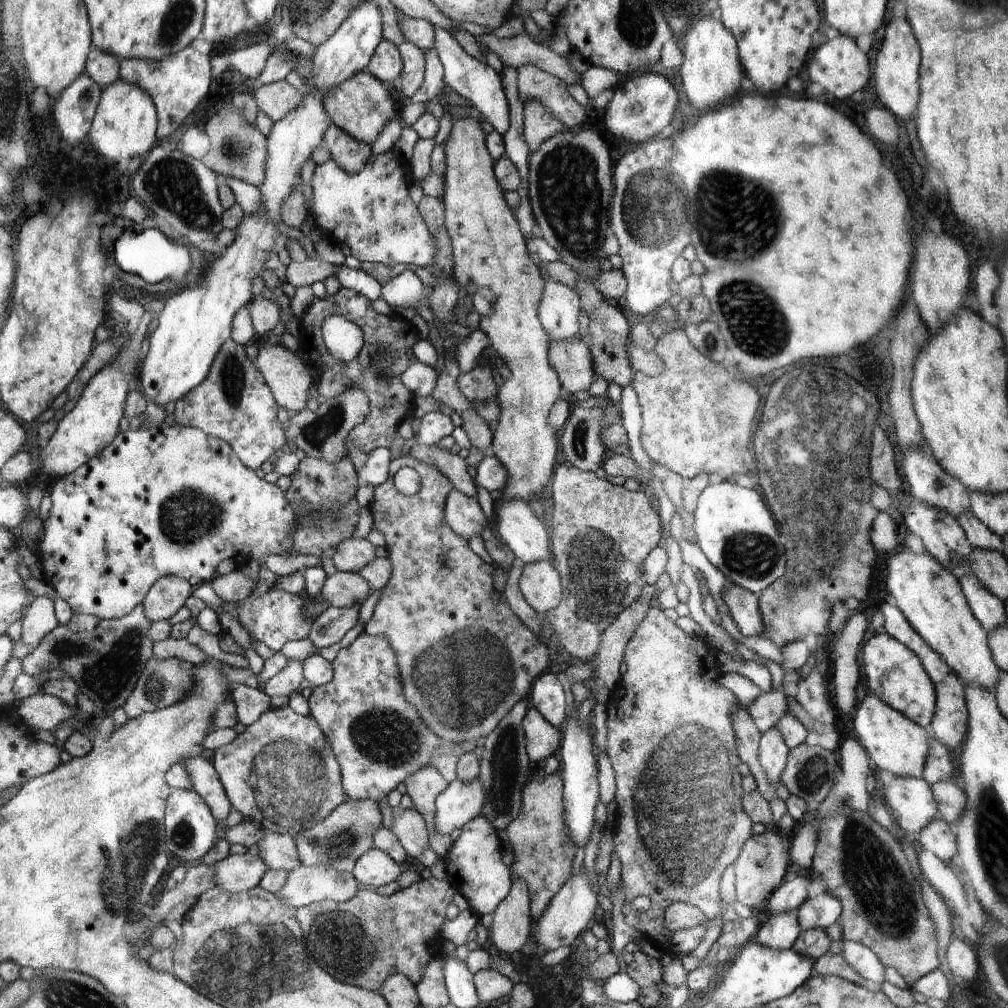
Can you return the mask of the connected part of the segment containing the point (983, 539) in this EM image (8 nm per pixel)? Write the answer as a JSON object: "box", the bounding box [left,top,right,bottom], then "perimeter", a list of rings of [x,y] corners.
{"box":[957,510,1004,555],"perimeter":[[[971,510],[959,515],[957,521],[964,529],[966,540],[972,548],[978,547],[987,551],[998,551],[1004,555],[1002,538],[984,526]]]}

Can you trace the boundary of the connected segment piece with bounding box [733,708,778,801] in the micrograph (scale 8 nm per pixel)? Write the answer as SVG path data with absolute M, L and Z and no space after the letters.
M744 708L735 712L733 719L735 726L735 735L737 740L737 753L742 763L746 763L750 769L750 775L754 777L757 784L757 790L760 794L770 801L775 795L776 782L769 781L759 761L759 740L761 732L754 724L754 720Z

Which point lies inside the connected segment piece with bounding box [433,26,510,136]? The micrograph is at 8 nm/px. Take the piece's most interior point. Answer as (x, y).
(475, 80)

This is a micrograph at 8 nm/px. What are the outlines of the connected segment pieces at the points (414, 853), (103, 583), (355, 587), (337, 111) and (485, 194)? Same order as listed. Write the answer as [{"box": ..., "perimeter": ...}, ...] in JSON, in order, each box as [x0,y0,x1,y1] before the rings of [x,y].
[{"box":[391,808,429,858],"perimeter":[[[414,808],[405,809],[398,818],[394,818],[391,829],[408,856],[416,858],[429,849],[429,834],[424,817]]]},{"box":[38,422,295,619],"perimeter":[[[164,422],[160,426],[121,432],[102,454],[83,464],[76,472],[56,478],[49,496],[53,506],[50,516],[43,521],[43,534],[38,540],[38,556],[44,566],[43,580],[56,589],[59,598],[65,600],[74,613],[96,615],[101,619],[119,619],[130,614],[146,598],[150,587],[163,576],[174,575],[188,580],[196,577],[209,582],[217,575],[218,564],[222,560],[234,558],[236,552],[240,552],[238,556],[250,556],[257,561],[260,558],[266,559],[271,554],[289,554],[292,531],[295,527],[295,512],[285,499],[284,491],[278,488],[276,483],[268,483],[258,477],[256,471],[244,466],[234,449],[224,440],[208,436],[199,428],[182,426],[178,423],[170,426]]]},{"box":[321,571,372,607],"perimeter":[[[337,571],[334,575],[327,576],[326,580],[321,598],[333,607],[359,606],[372,590],[359,572]]]},{"box":[324,71,399,146],"perimeter":[[[366,71],[356,73],[325,97],[324,104],[331,122],[358,142],[372,146],[384,125],[399,115],[388,88],[389,85]]]},{"box":[445,117,563,499],"perimeter":[[[470,117],[456,119],[449,137],[445,140],[445,227],[453,248],[453,274],[461,295],[479,292],[492,302],[491,315],[481,317],[480,330],[489,338],[492,347],[508,366],[512,376],[498,378],[497,403],[500,407],[498,424],[493,432],[495,457],[508,471],[507,485],[500,491],[500,499],[524,499],[533,496],[540,498],[543,487],[551,480],[556,467],[556,437],[549,427],[549,412],[563,390],[556,371],[548,358],[549,334],[544,330],[538,316],[538,305],[543,297],[545,280],[539,266],[526,247],[526,240],[519,229],[514,212],[506,204],[505,191],[500,186],[493,171],[494,160],[487,149],[487,134],[482,123]]]}]

